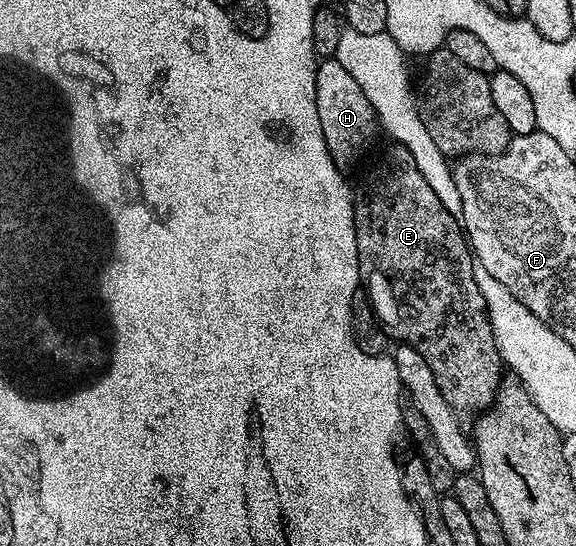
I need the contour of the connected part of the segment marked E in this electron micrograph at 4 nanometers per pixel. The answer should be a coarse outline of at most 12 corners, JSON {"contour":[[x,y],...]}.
{"contour":[[401,143],[357,189],[361,285],[460,414],[505,377],[460,218]]}

